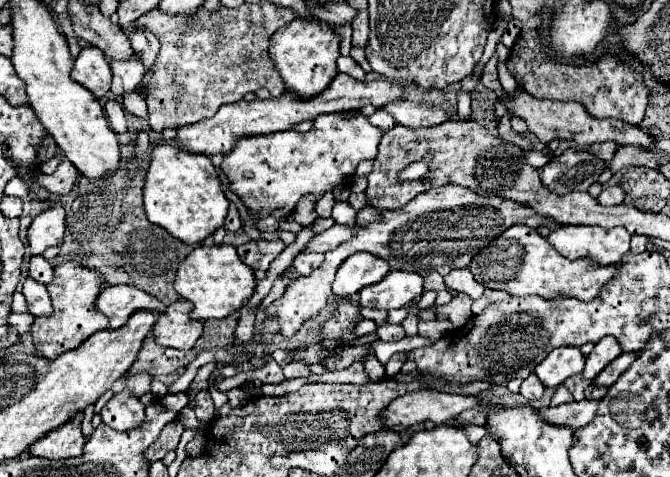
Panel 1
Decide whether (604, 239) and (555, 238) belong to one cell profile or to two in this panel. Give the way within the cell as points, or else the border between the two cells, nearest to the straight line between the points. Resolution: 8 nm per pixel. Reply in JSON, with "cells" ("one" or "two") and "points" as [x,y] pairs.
{"cells":"one","points":[[580,240]]}

